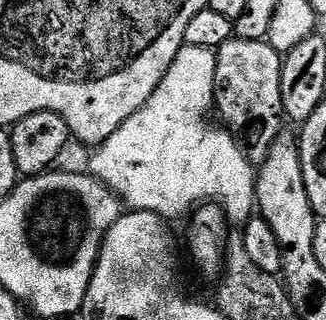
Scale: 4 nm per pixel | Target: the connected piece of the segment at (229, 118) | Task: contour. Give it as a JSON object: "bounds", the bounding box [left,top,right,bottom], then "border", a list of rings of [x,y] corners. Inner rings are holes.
{"bounds":[214,35,284,135],"border":[[[234,35],[216,49],[218,62],[214,80],[214,105],[217,112],[218,109],[222,112],[221,124],[227,130],[267,129],[270,135],[279,132],[278,120],[284,117],[280,91],[284,57],[270,43],[266,39],[253,41]],[[232,85],[236,87],[232,89]]]}

